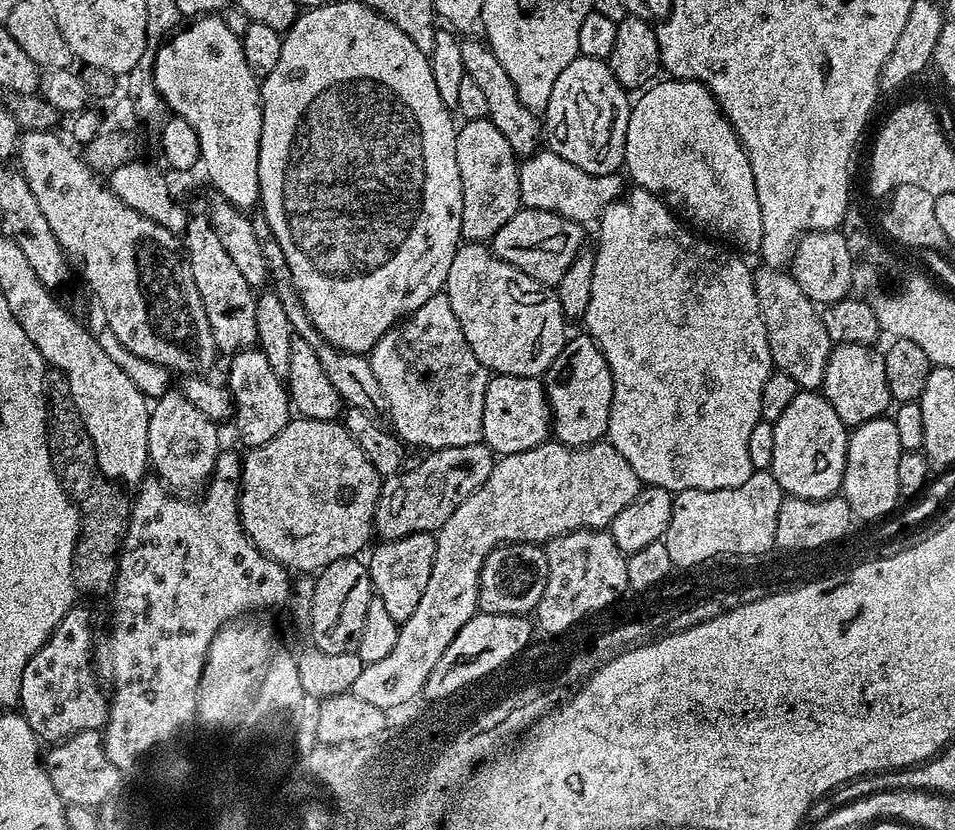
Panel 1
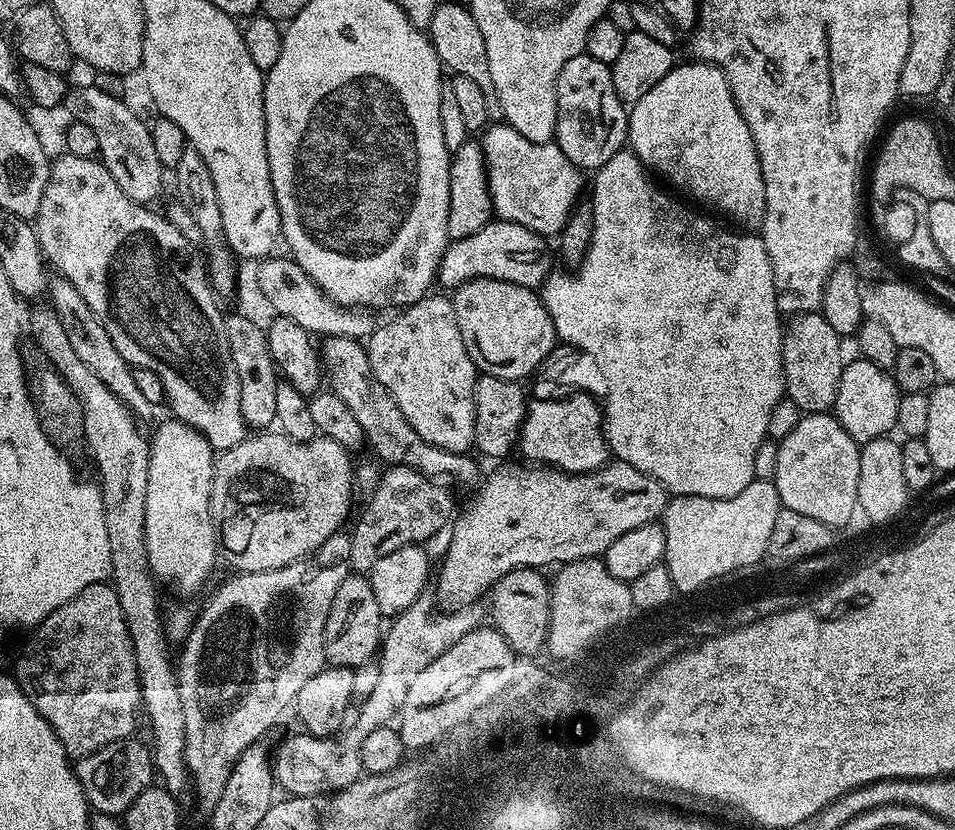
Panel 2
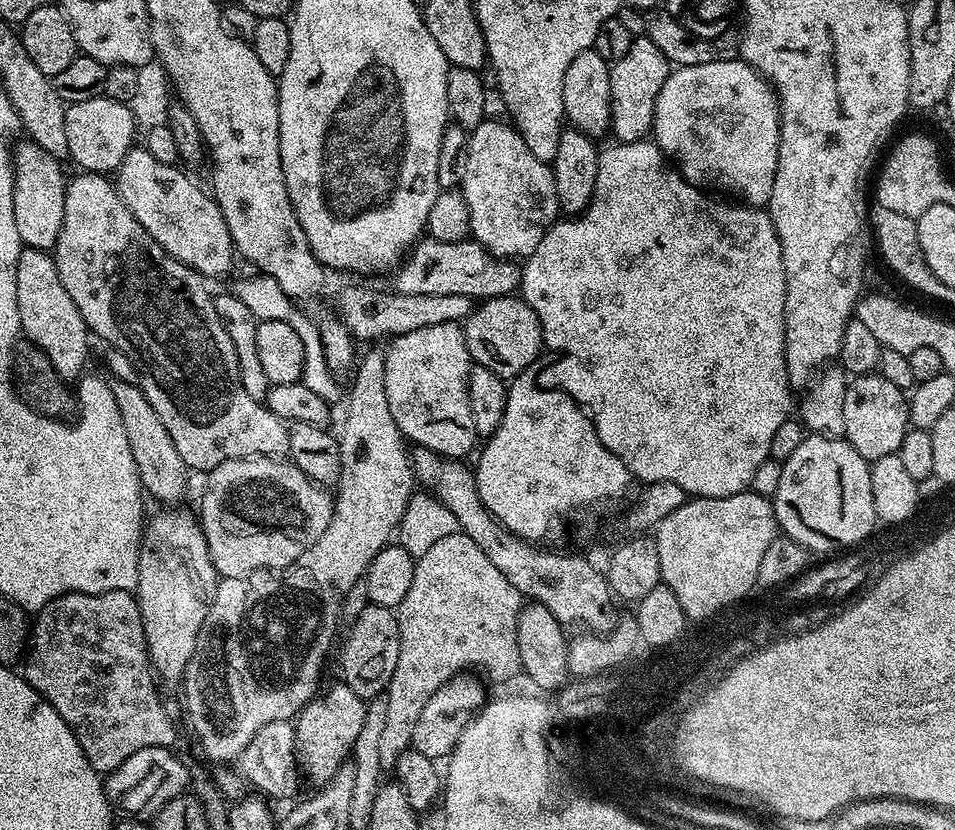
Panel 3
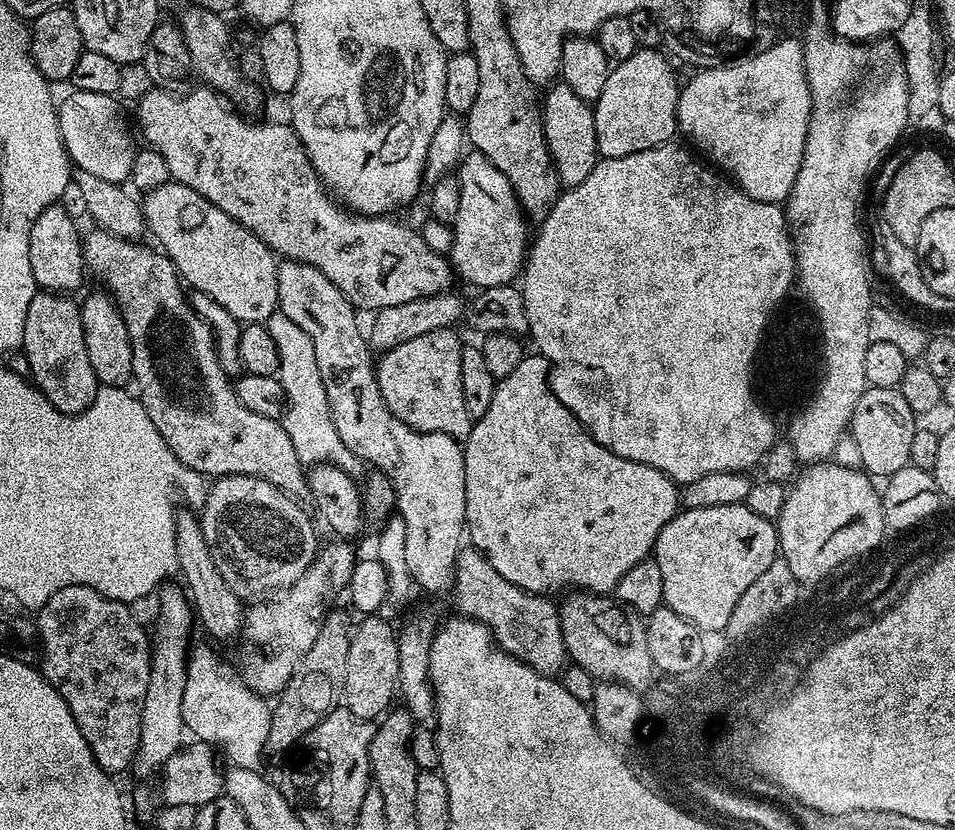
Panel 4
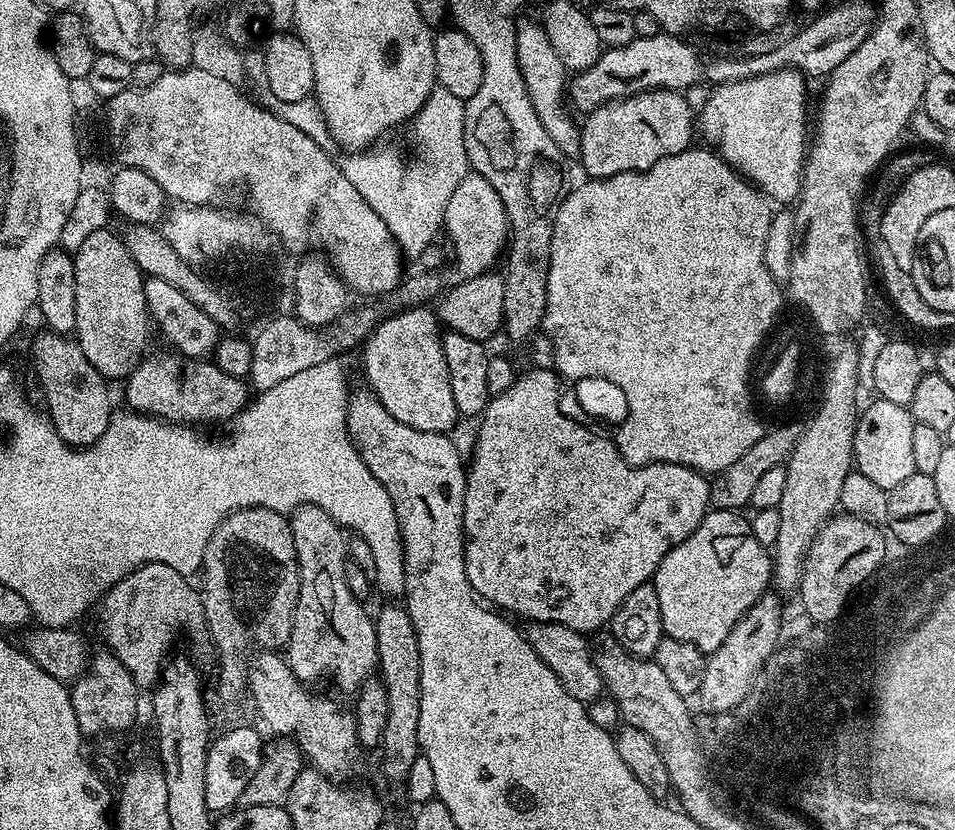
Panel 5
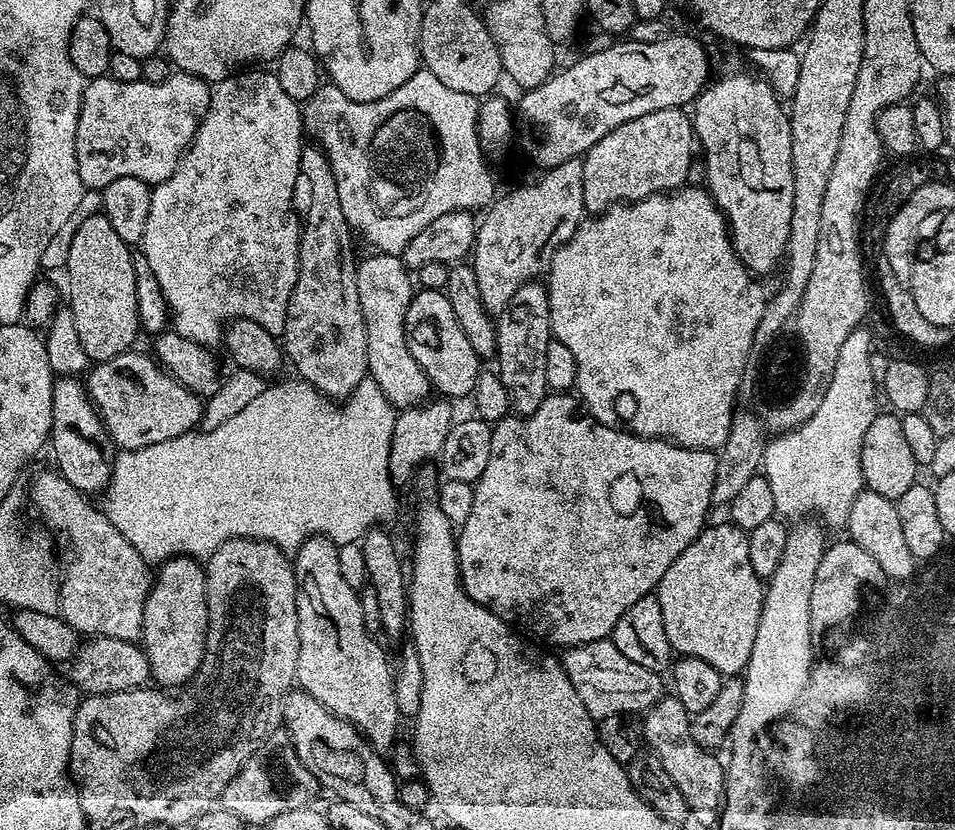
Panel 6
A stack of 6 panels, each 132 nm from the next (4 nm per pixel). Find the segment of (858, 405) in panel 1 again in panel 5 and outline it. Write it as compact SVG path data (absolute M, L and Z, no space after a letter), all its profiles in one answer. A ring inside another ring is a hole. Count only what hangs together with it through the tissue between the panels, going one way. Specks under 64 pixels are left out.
M873 399L868 409L859 413L852 443L852 459L855 471L865 475L883 490L891 490L902 486L906 478L916 473L914 466L914 450L912 435L914 421L911 412L903 404Z

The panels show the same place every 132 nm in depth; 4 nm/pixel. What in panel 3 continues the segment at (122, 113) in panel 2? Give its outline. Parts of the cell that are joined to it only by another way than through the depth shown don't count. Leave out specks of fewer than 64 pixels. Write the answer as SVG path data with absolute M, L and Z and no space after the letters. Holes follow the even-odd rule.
M134 146L116 171L117 192L146 232L172 257L206 278L222 276L229 272L236 259L225 216L215 199L207 191L202 192L182 171L177 165L159 162L147 148Z

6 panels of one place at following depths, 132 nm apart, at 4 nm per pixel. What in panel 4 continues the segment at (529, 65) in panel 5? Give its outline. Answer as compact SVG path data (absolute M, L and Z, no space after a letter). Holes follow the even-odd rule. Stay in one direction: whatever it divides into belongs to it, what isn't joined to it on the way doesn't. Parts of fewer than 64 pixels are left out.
M562 82L553 83L548 90L548 101L542 104L544 139L548 142L548 153L552 156L552 169L556 171L561 185L569 190L586 182L590 170L594 170L597 160L601 159L594 126L594 108L589 101L578 98L574 90Z

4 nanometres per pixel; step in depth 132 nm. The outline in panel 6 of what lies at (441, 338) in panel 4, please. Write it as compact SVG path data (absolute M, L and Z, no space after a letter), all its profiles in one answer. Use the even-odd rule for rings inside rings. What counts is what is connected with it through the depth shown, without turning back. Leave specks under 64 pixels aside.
M373 251L357 263L357 284L362 318L366 326L367 375L378 382L378 390L397 410L423 405L429 399L430 385L422 366L410 354L406 316L414 295L414 280L399 255Z

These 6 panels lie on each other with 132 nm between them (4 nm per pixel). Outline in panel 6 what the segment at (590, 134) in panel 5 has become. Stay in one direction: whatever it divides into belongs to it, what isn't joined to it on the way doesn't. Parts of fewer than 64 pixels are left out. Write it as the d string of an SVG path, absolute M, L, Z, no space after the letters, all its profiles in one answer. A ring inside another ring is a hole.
M684 108L654 110L654 114L642 114L642 118L622 122L622 126L610 130L610 134L594 142L594 146L590 146L590 150L582 157L582 198L585 213L599 214L614 204L658 196L685 187L687 180L684 179L692 168L692 148L694 152L692 118Z

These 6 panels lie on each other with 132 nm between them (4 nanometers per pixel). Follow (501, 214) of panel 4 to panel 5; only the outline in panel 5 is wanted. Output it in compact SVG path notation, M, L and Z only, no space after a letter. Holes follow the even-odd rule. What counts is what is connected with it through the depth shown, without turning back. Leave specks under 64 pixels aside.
M475 174L458 182L458 190L450 198L450 202L446 202L442 228L448 240L453 236L460 240L460 268L464 268L465 280L493 271L510 239L506 210L502 206L502 198L498 198L498 190L494 190L494 186L486 182L486 178Z

